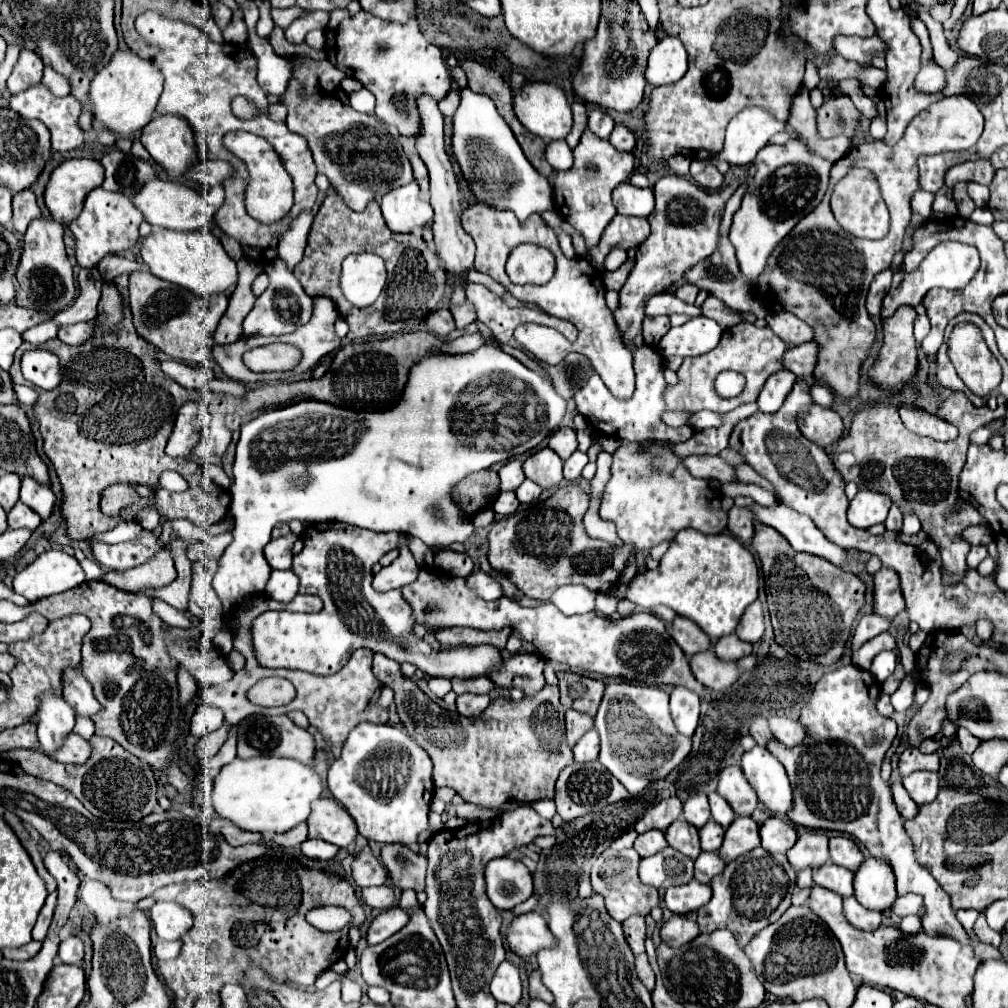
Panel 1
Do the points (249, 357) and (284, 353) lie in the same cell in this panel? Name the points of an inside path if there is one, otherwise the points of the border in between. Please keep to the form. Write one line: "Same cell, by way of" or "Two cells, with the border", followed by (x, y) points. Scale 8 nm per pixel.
Same cell, by way of (268, 361)

